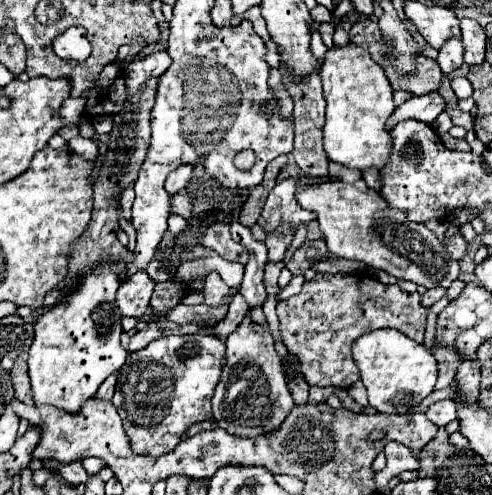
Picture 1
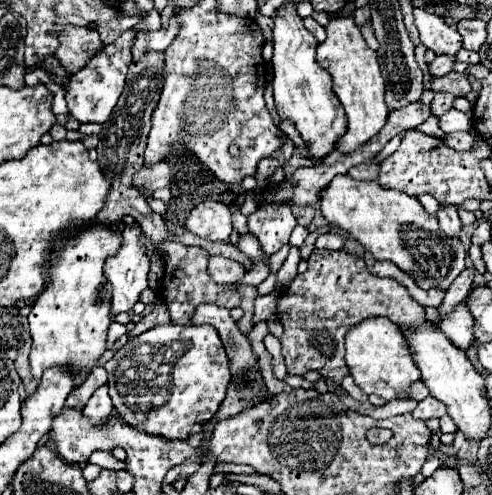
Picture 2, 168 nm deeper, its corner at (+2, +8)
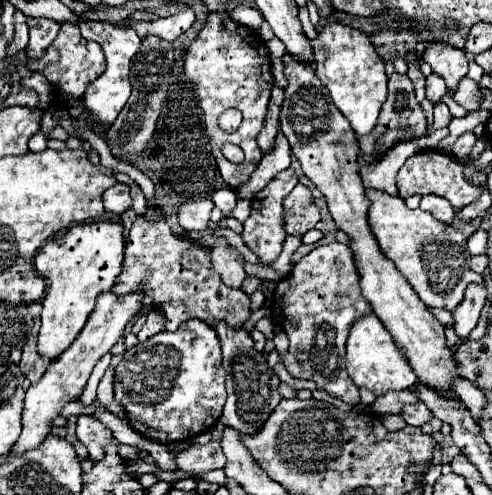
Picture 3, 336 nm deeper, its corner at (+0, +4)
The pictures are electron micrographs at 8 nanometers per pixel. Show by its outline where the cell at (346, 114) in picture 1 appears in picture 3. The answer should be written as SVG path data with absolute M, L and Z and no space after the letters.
M330 22L312 40L312 50L316 56L316 76L330 90L330 98L336 108L348 118L356 136L370 134L378 124L378 114L388 94L388 78L384 74L384 62L376 56L368 36L356 28Z

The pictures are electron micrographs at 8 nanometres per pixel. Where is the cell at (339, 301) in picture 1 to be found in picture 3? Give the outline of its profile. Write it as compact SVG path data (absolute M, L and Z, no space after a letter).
M332 242L316 246L310 254L306 254L292 272L278 282L272 298L272 318L290 340L282 364L288 368L292 378L314 380L316 386L326 390L330 396L348 404L358 404L358 386L346 374L344 354L352 324L366 314L372 314L372 306L360 292L350 248L346 244Z

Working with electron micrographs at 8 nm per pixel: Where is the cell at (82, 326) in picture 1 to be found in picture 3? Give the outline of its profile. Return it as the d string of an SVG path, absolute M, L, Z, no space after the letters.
M98 222L98 224L76 224L68 232L62 232L54 240L50 240L44 248L40 248L36 256L38 272L48 280L48 292L42 300L42 328L38 334L38 352L46 358L54 358L62 354L72 340L84 328L88 316L94 312L96 298L108 292L114 286L116 276L122 272L124 260L124 226L120 222Z

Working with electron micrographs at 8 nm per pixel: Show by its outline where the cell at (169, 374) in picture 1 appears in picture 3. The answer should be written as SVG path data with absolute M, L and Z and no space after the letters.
M188 320L176 332L164 330L146 342L138 342L134 348L126 350L122 362L116 366L114 394L116 400L126 408L128 420L136 432L154 442L174 444L208 432L216 424L226 400L224 382L226 374L222 368L222 350L216 330L202 320Z

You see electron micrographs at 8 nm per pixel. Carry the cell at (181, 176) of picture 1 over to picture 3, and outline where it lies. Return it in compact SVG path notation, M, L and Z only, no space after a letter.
M114 184L112 188L108 188L102 196L104 202L104 210L112 212L112 214L122 214L124 210L128 210L132 206L130 200L130 190L124 184Z

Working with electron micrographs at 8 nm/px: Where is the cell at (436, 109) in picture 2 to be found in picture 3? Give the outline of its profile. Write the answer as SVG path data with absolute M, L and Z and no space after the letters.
M444 102L434 106L434 124L432 124L434 130L436 128L446 128L450 124L450 120L452 120L452 114L450 114L450 110L448 110L448 106Z

